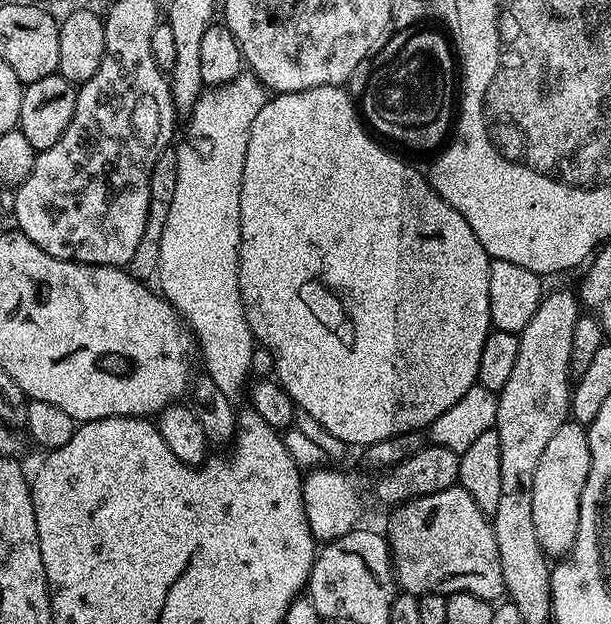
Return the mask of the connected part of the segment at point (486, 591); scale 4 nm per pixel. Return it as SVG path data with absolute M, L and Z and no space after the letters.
M456 483L448 489L424 497L412 497L411 500L402 502L392 513L395 514L385 528L385 536L387 546L391 549L395 579L402 592L416 595L468 593L492 603L504 596L501 555L497 555L495 532L488 514L483 513L477 503L473 503L473 495L469 495L469 491L465 491L462 485Z

